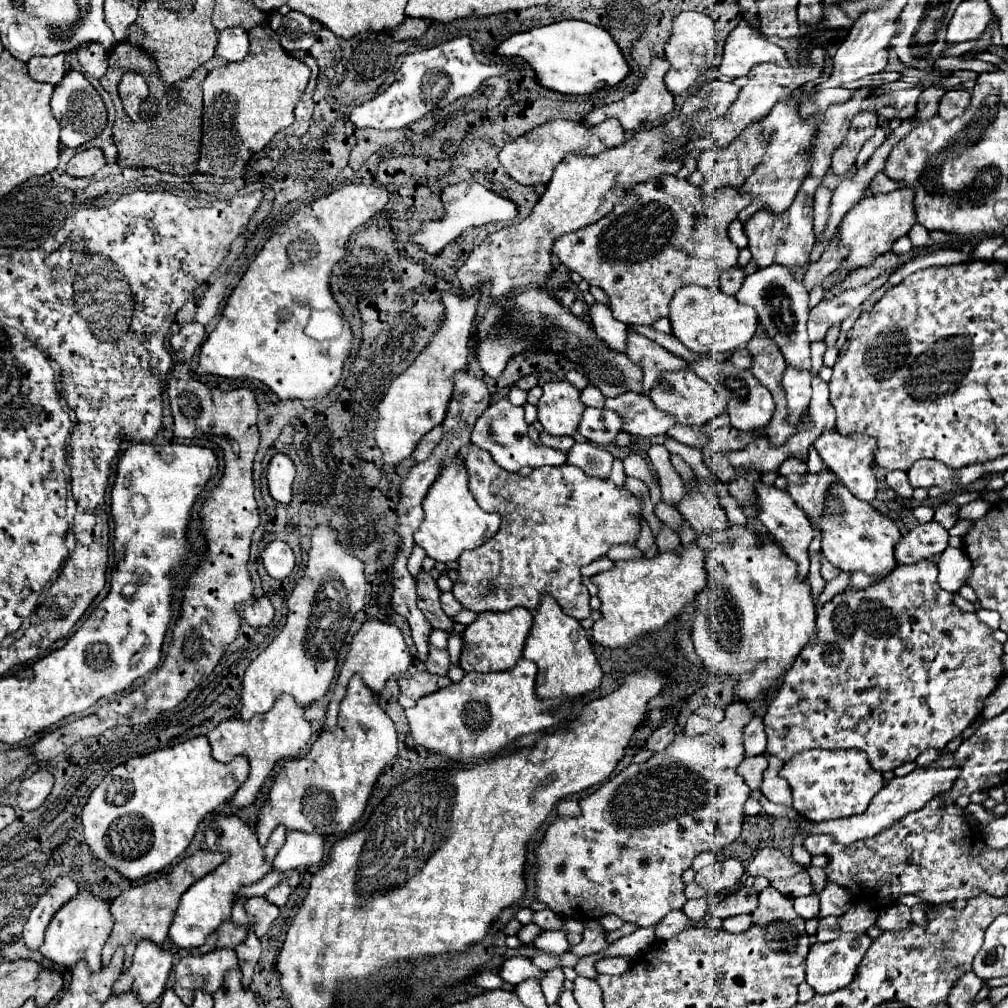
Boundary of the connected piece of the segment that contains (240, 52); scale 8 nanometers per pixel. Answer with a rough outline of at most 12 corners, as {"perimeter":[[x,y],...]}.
{"perimeter":[[244,29],[218,33],[216,57],[232,63],[248,53]]}

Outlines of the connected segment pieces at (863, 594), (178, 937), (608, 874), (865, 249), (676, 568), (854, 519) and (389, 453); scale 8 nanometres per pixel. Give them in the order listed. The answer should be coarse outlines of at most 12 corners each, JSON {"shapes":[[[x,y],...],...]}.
{"shapes":[[[898,565],[818,609],[766,753],[944,749],[1002,643]],[[236,815],[204,831],[230,857],[182,895],[170,925],[176,947],[200,947],[230,919],[234,891],[260,881],[286,827],[260,847]],[[764,699],[556,817],[536,901],[656,925],[740,837]],[[910,187],[846,213],[840,275],[872,265],[916,223]],[[696,543],[616,561],[590,581],[592,639],[626,647],[708,585]],[[842,483],[816,525],[824,557],[848,573],[896,567],[896,523]],[[480,291],[440,293],[436,337],[388,387],[376,443],[384,469],[442,425],[466,369]]]}

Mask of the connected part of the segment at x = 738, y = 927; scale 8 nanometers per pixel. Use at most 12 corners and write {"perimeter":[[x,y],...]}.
{"perimeter":[[752,915],[724,919],[728,933],[742,933],[752,927]]}

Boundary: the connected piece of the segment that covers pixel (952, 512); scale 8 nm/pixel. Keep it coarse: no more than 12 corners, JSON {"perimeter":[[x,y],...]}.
{"perimeter":[[938,507],[934,521],[950,529],[958,521],[958,507]]}

